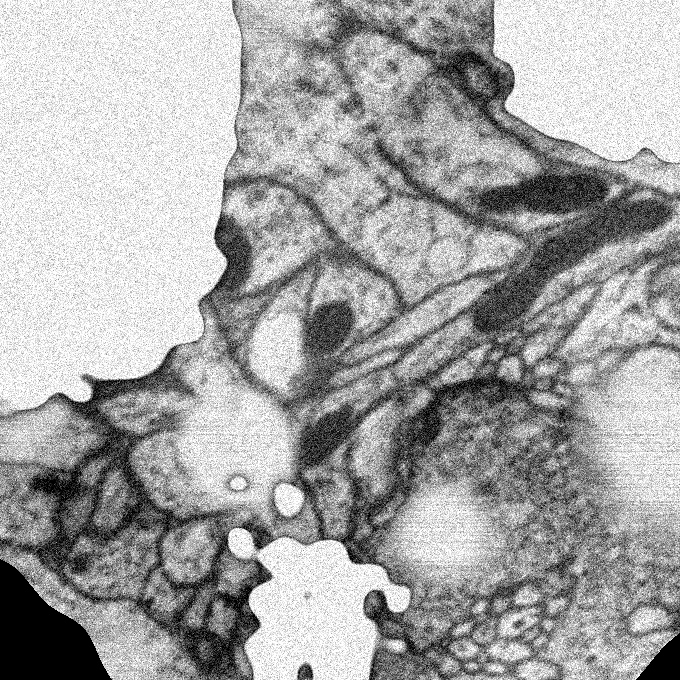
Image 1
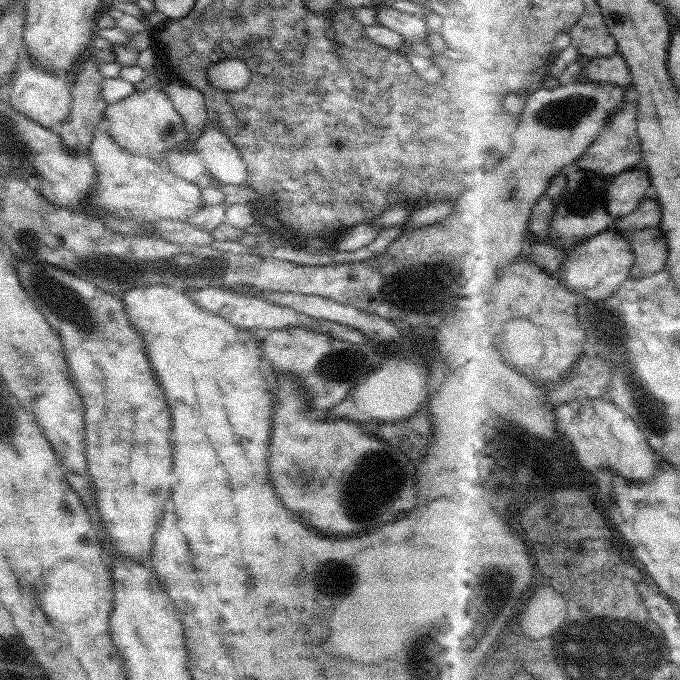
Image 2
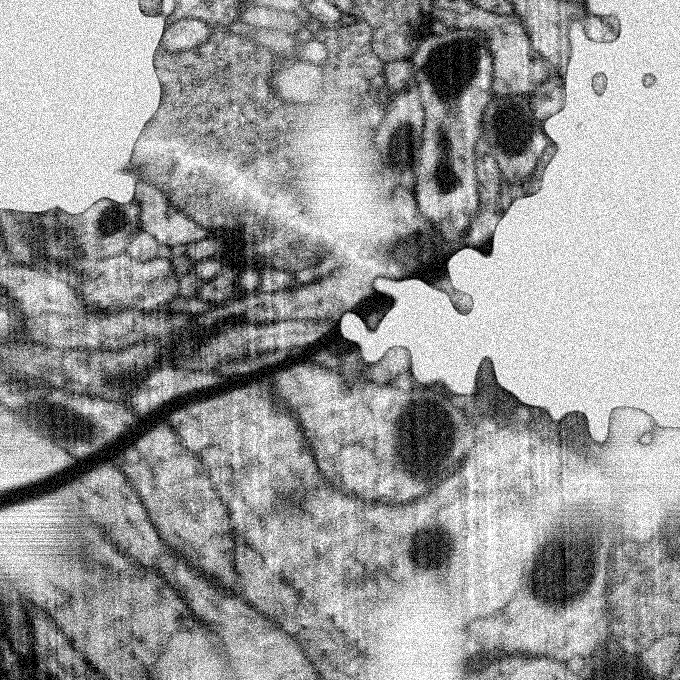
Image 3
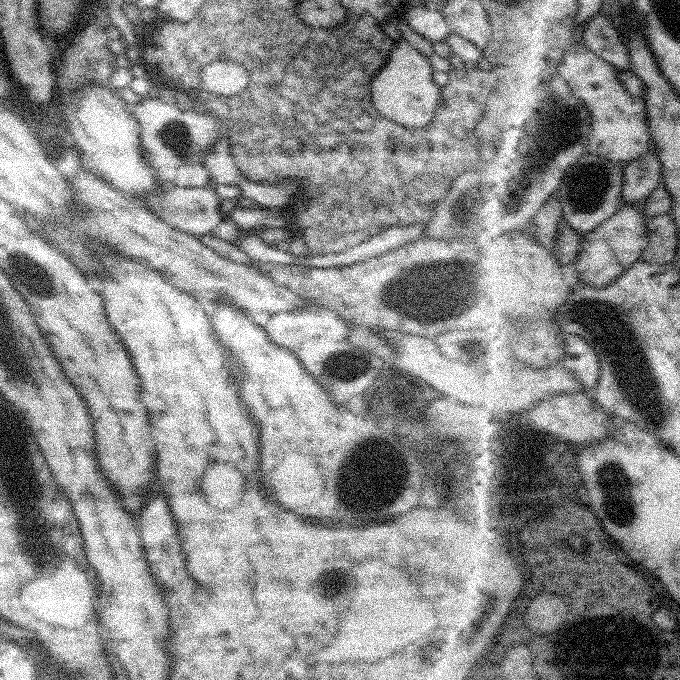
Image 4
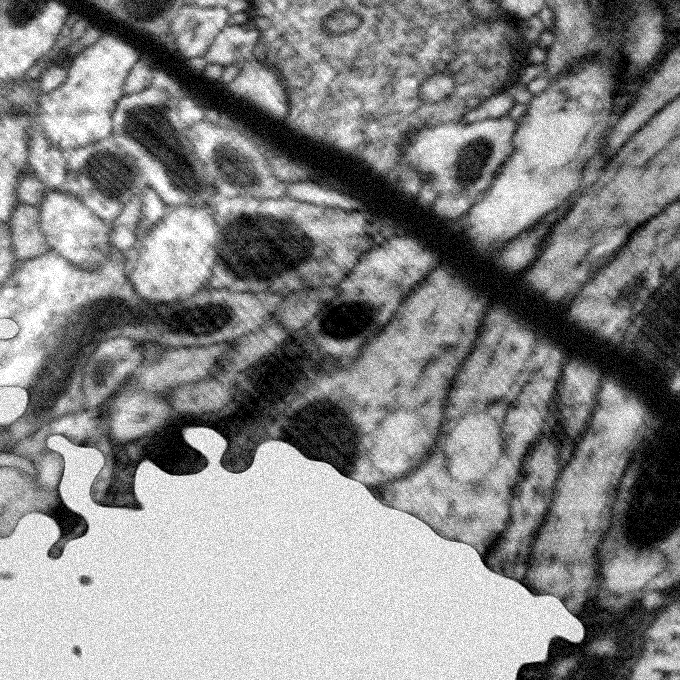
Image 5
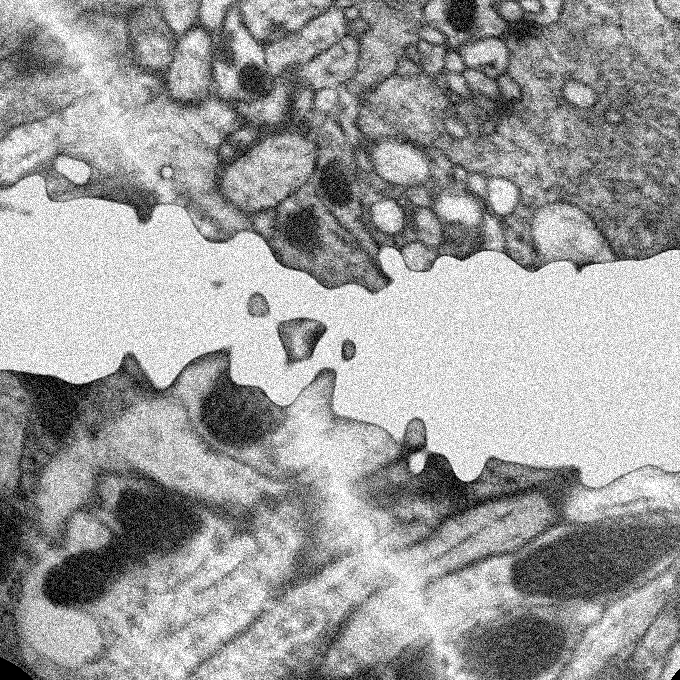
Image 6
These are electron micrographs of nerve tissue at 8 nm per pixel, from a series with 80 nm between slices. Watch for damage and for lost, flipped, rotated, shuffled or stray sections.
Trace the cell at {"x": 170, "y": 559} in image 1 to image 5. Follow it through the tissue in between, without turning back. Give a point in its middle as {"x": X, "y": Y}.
{"x": 68, "y": 229}

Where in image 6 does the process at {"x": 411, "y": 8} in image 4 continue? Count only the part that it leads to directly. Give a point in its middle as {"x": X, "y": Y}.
{"x": 489, "y": 55}

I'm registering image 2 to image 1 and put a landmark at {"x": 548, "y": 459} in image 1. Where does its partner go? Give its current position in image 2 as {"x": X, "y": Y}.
{"x": 264, "y": 123}

